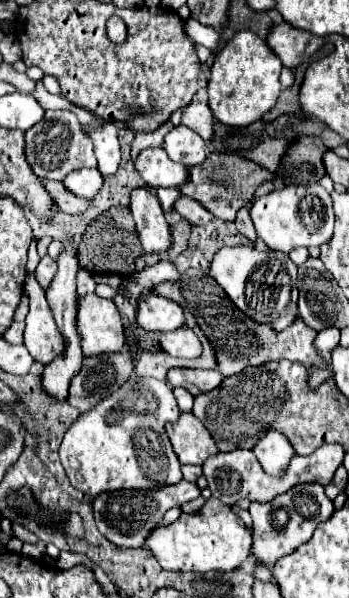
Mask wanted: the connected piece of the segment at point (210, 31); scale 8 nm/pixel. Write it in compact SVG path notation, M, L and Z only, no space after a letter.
M189 17L189 19L185 21L185 31L187 31L187 35L189 35L195 43L201 43L201 45L205 45L205 47L211 49L211 51L217 49L219 33L217 33L215 27L211 27L211 25L203 25L203 23L199 23L197 19Z

